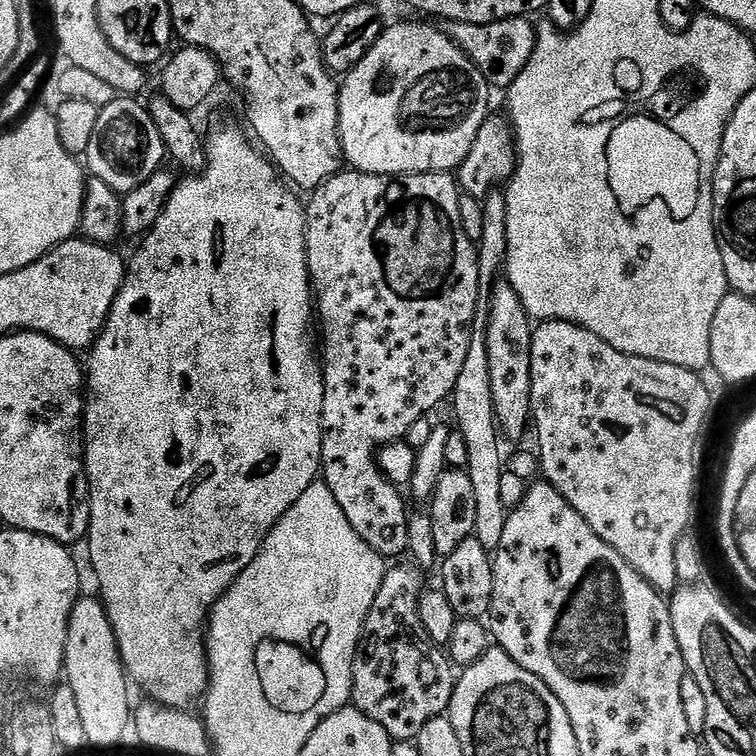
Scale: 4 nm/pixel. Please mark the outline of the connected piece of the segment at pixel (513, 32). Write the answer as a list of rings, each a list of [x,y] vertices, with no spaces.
[[[515,16],[509,20],[499,20],[489,24],[475,24],[474,22],[448,22],[442,30],[451,40],[464,51],[474,62],[474,66],[484,75],[493,89],[506,90],[522,74],[526,62],[530,62],[530,54],[534,54],[536,45],[535,23],[531,19]]]

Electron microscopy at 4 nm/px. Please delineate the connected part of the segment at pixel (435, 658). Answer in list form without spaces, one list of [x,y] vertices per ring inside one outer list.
[[[408,564],[385,571],[378,598],[374,598],[370,614],[366,614],[352,667],[351,703],[366,718],[374,718],[393,742],[415,741],[430,718],[445,715],[457,681],[445,649],[435,644],[426,634],[426,626],[422,626],[420,598],[426,588],[425,573]]]

